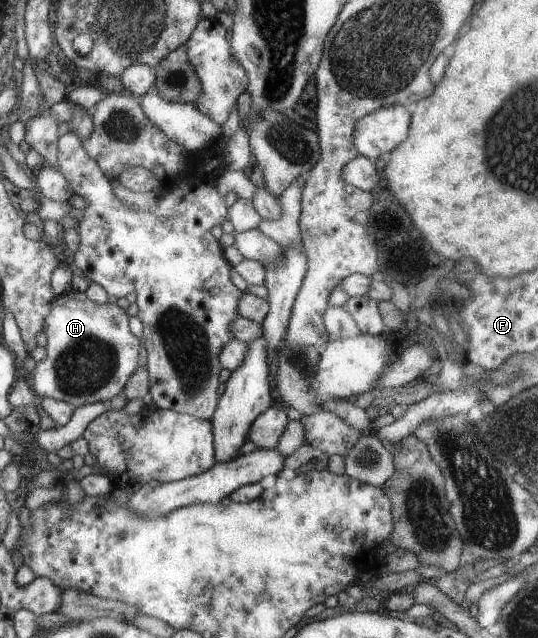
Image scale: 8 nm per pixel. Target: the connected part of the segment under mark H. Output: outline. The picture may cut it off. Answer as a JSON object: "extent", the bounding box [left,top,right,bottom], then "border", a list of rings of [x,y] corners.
{"extent":[32,290,140,408],"border":[[[76,290],[63,292],[51,301],[51,310],[44,318],[42,331],[47,337],[44,349],[46,357],[36,362],[32,375],[32,391],[37,399],[52,397],[69,403],[72,408],[101,401],[108,403],[128,381],[138,367],[140,339],[129,330],[128,314],[115,303],[98,304],[81,296]]]}

